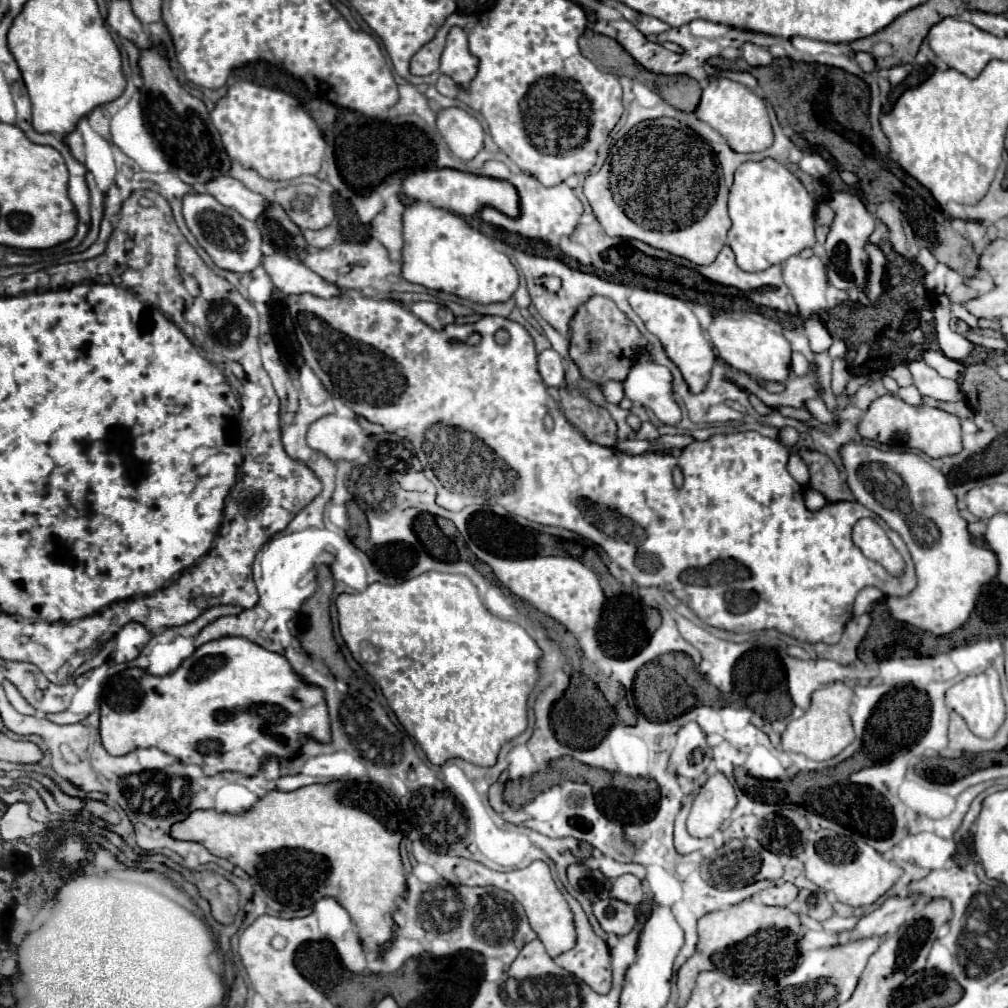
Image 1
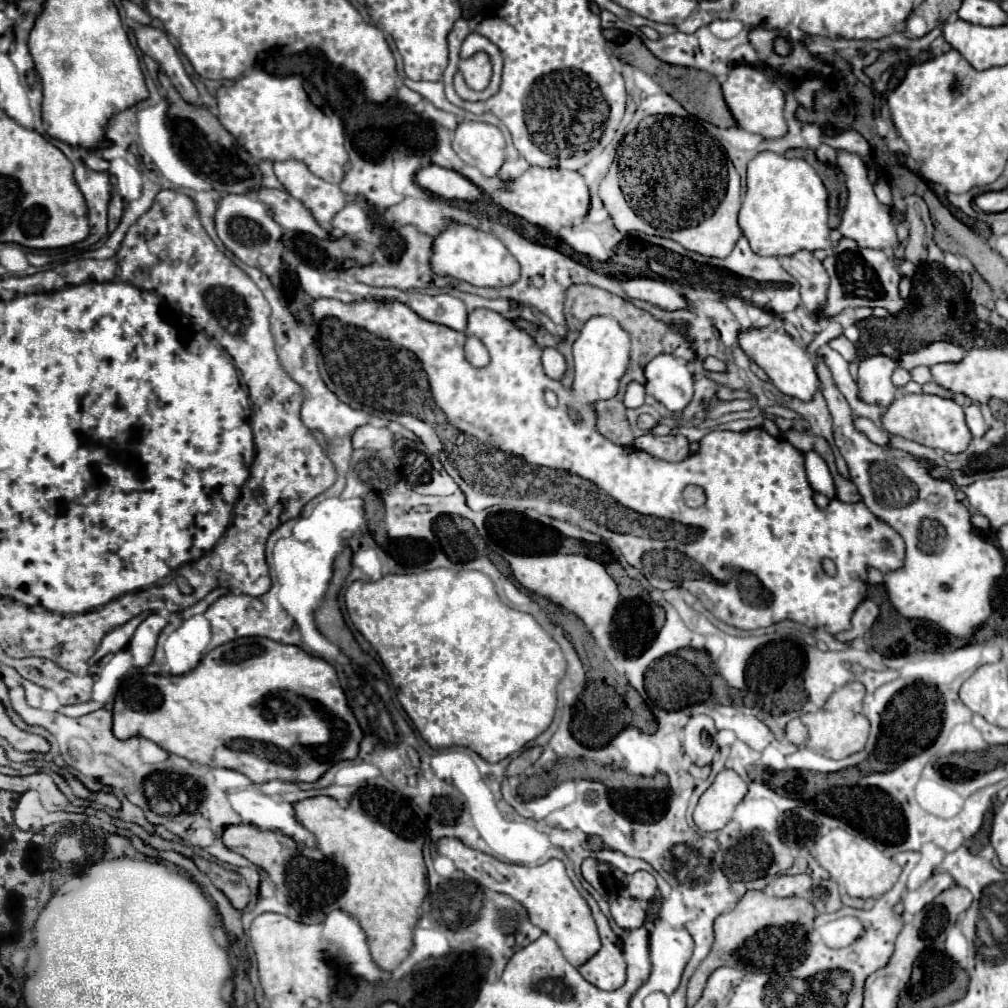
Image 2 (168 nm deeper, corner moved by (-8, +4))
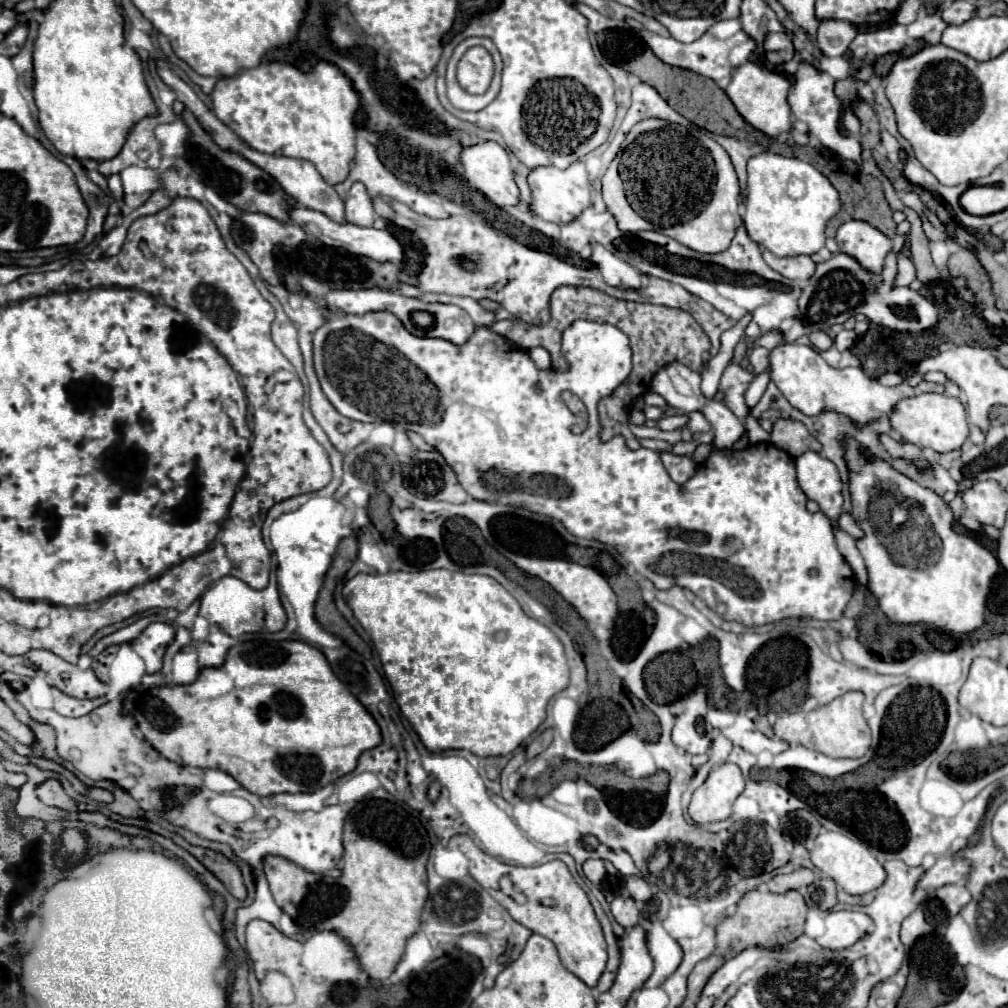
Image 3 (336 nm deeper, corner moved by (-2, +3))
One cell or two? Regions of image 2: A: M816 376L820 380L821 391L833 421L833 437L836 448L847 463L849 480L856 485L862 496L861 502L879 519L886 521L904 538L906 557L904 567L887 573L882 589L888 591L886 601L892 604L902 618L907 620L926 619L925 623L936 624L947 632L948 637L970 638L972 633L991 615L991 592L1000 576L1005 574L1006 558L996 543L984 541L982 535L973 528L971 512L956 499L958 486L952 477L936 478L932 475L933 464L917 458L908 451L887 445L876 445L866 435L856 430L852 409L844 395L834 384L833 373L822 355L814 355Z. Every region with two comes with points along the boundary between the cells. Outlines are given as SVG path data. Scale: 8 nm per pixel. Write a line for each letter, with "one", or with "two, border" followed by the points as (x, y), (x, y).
A: one

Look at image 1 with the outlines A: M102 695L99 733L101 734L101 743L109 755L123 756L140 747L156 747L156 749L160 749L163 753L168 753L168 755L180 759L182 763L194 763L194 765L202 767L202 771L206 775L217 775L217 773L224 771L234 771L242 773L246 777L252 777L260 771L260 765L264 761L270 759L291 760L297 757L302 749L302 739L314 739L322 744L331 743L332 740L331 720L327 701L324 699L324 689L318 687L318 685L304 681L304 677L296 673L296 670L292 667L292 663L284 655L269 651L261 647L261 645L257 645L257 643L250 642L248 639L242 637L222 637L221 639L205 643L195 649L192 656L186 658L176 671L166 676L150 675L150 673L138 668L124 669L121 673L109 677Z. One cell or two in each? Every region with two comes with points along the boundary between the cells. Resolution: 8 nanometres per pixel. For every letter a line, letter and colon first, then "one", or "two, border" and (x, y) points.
A: one

